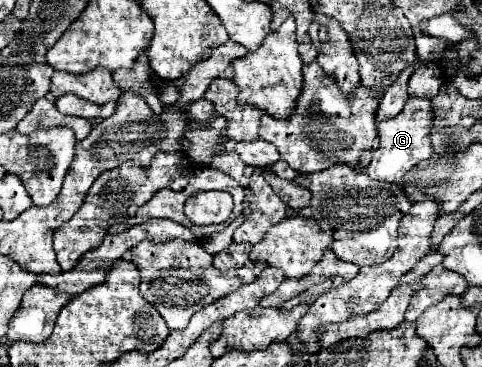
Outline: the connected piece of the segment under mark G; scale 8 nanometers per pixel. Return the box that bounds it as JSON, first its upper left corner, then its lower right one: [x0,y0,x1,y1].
[366,96,434,184]

